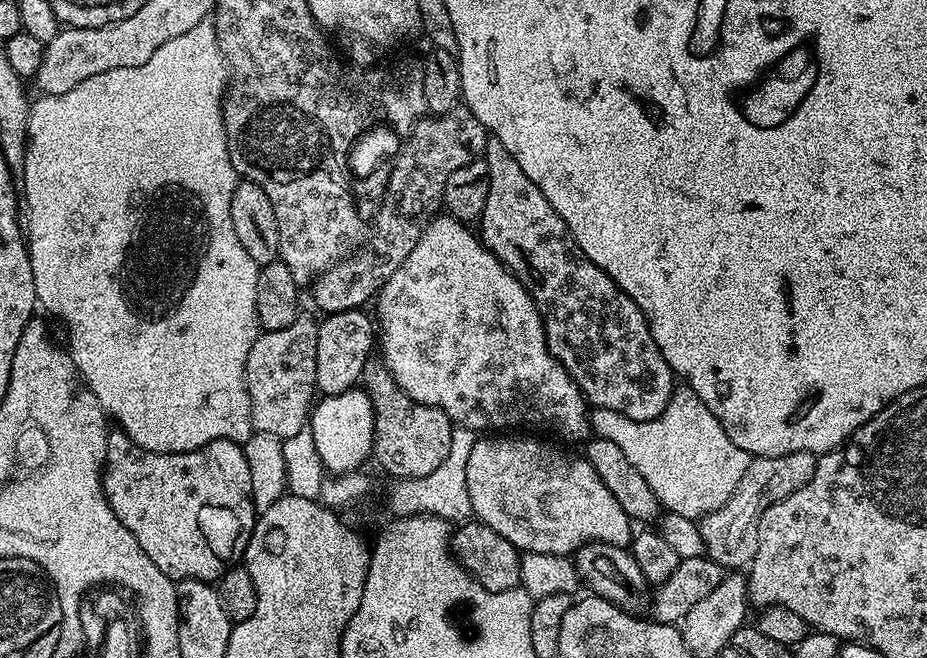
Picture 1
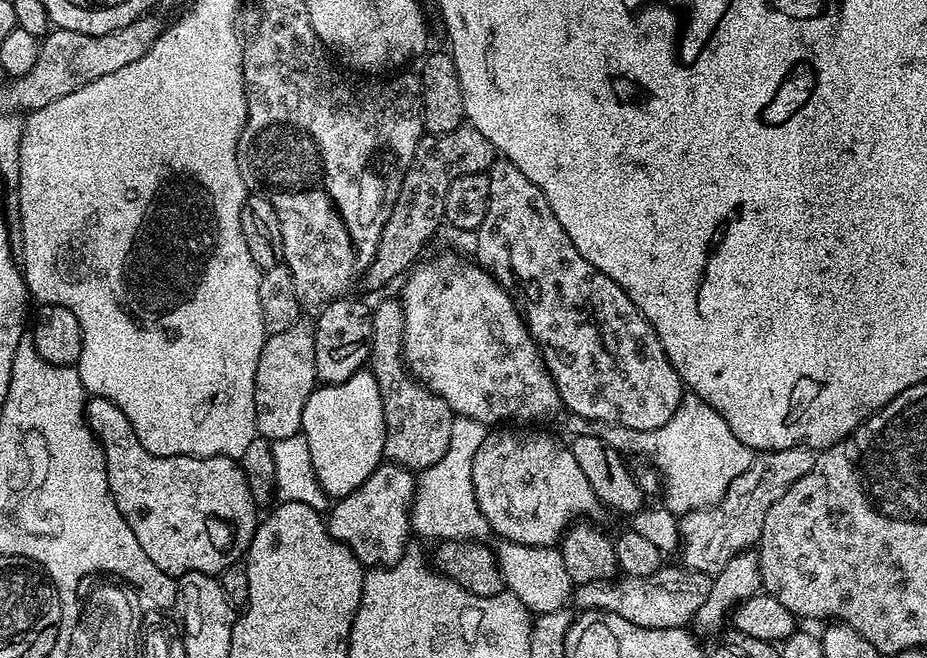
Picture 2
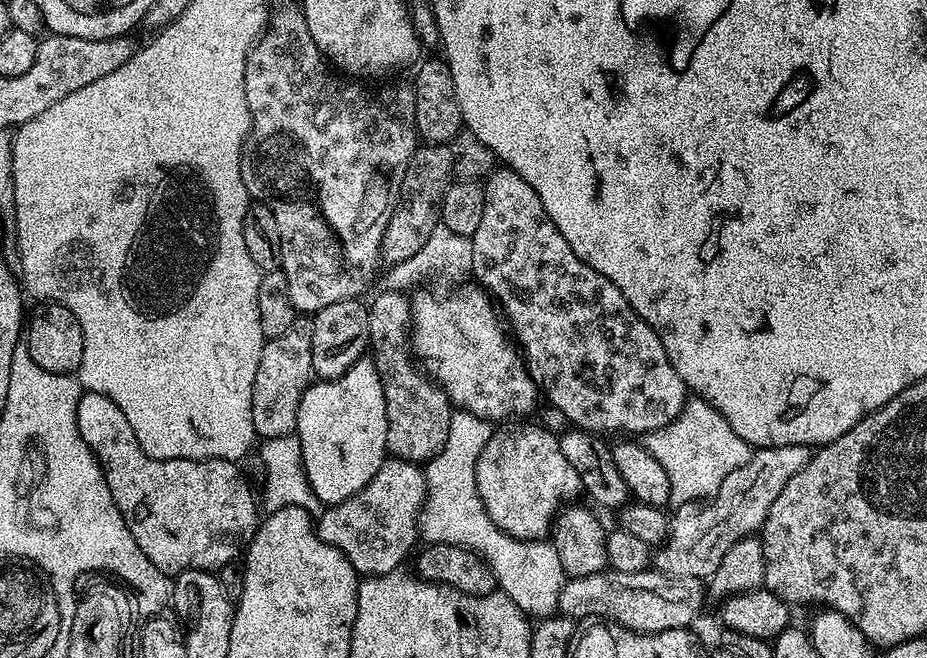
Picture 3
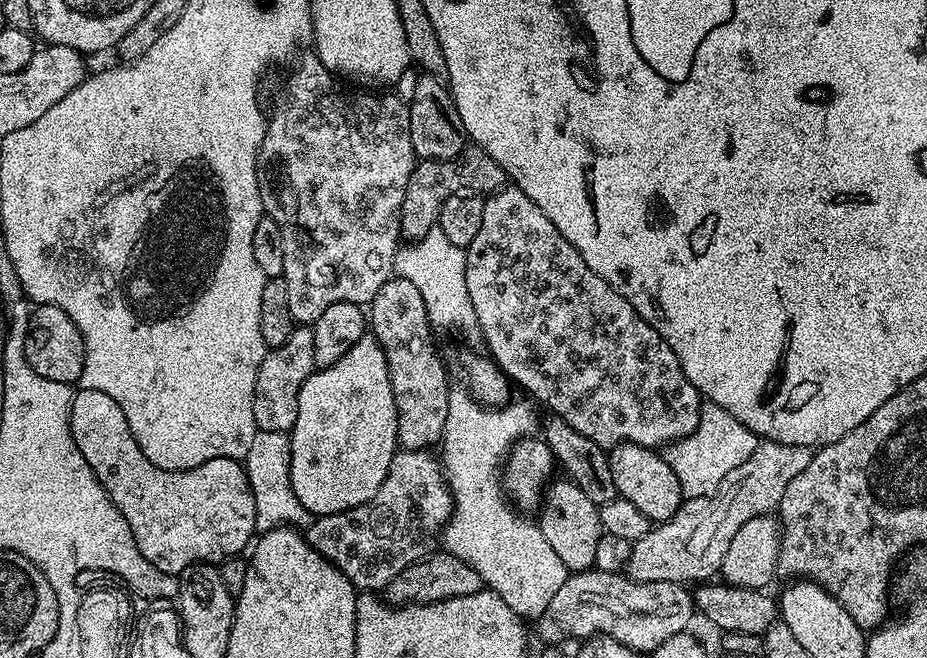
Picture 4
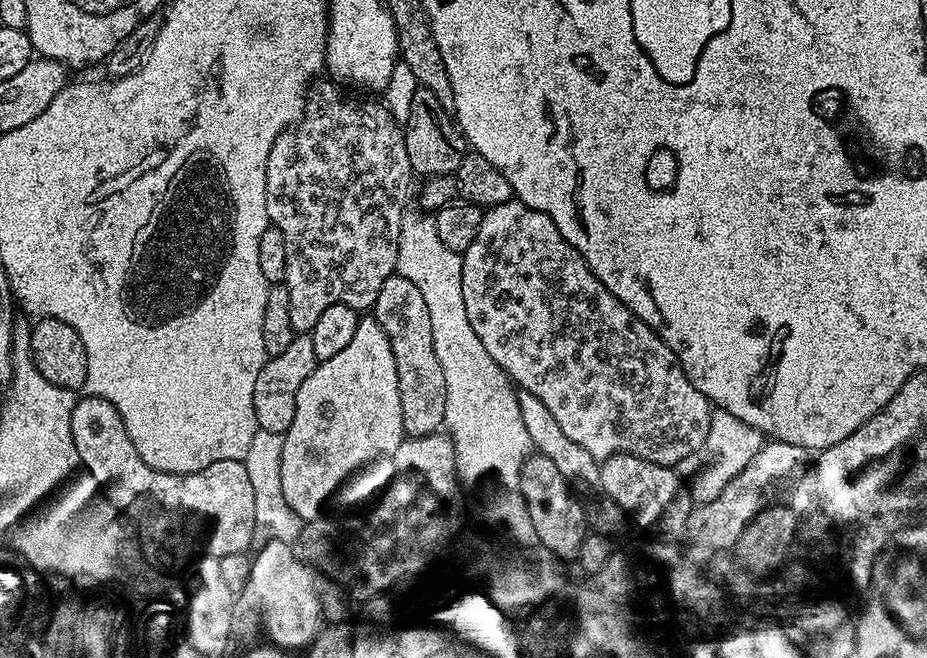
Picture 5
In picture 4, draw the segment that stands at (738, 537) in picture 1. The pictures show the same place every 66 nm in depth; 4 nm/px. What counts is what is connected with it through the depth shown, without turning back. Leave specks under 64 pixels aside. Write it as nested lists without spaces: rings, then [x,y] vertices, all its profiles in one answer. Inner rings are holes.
[[[766,440],[757,443],[754,454],[742,462],[742,466],[734,466],[726,478],[716,487],[711,496],[694,496],[685,499],[680,508],[669,520],[657,523],[649,527],[648,533],[643,538],[635,541],[632,546],[632,553],[626,565],[626,575],[629,580],[641,584],[642,582],[674,582],[685,586],[695,585],[697,582],[708,582],[719,573],[722,566],[722,558],[726,554],[734,534],[750,518],[767,516],[775,513],[782,502],[782,494],[786,494],[786,486],[810,466],[810,458],[813,449],[806,446],[794,446],[793,444],[779,444],[773,440]]]

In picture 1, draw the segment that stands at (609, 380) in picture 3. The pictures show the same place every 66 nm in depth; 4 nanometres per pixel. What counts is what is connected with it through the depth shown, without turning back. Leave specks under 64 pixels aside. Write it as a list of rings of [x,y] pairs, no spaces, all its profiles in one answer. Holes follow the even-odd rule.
[[[490,138],[482,158],[488,167],[488,193],[478,235],[532,296],[544,319],[552,357],[568,371],[592,408],[614,410],[635,420],[658,418],[672,397],[674,373],[662,358],[642,310],[582,254],[558,210],[522,174],[522,166],[500,140]]]

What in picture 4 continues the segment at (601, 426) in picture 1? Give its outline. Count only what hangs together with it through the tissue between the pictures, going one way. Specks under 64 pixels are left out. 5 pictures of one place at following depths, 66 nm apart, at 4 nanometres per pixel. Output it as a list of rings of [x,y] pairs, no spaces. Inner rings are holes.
[[[707,402],[700,405],[700,421],[698,426],[686,438],[675,440],[667,445],[666,459],[670,470],[678,477],[680,489],[685,497],[703,496],[705,498],[715,492],[716,487],[734,470],[734,466],[742,466],[750,454],[754,454],[758,437],[754,435],[734,414],[726,414],[722,406]]]

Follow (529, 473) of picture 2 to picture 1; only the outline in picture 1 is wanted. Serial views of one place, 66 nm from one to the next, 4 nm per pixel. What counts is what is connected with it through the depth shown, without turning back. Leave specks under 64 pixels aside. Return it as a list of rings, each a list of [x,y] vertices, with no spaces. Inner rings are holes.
[[[484,434],[474,442],[474,450],[470,450],[470,458],[466,461],[466,490],[475,519],[498,530],[498,534],[521,550],[530,546],[533,552],[546,552],[552,546],[548,544],[579,546],[593,540],[631,545],[634,521],[622,506],[618,506],[618,498],[606,490],[606,482],[598,478],[594,466],[590,466],[586,458],[575,460],[559,452],[554,445],[543,444],[535,438],[540,439],[532,434]]]

